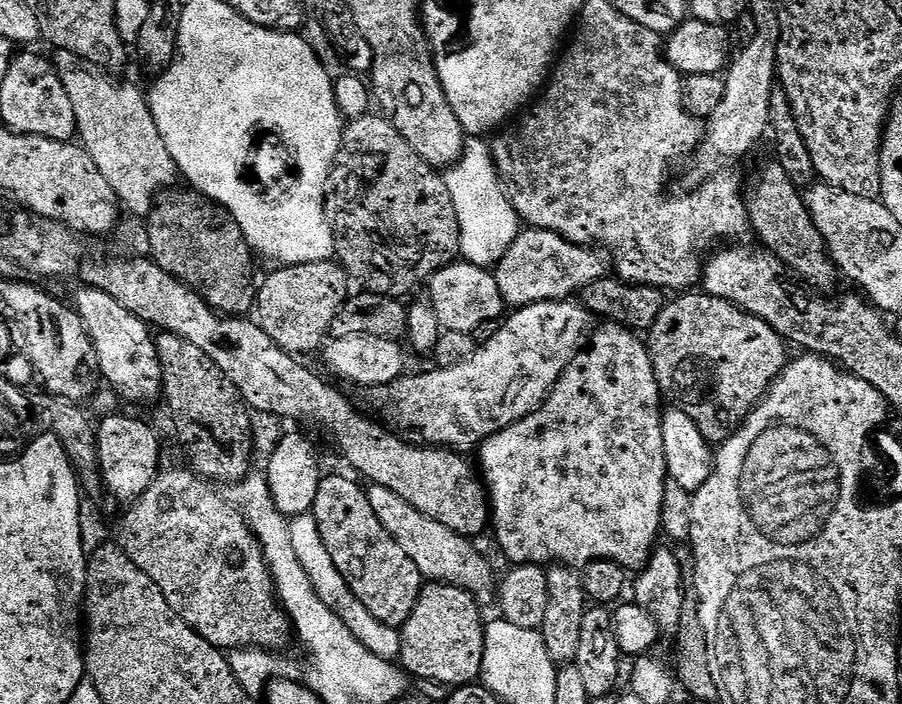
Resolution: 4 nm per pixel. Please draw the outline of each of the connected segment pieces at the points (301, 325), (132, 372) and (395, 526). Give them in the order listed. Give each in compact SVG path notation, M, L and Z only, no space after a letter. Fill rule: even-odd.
M335 259L309 264L277 267L264 281L259 281L254 305L254 323L284 352L321 351L332 323L350 295L350 277Z
M87 286L77 287L76 304L74 311L80 316L82 326L94 348L96 355L96 367L99 375L108 379L108 384L124 400L129 400L132 404L148 404L151 400L160 400L164 391L164 375L162 374L161 362L156 350L153 329L142 318L134 318L130 310L118 306L110 294L106 294L97 288Z
M373 484L366 493L378 522L382 522L394 542L406 550L406 555L414 561L414 566L418 566L425 581L452 584L473 594L481 594L491 586L492 568L469 537L446 530L446 526L442 526L442 522L434 522L434 518L426 518L426 514L414 510L406 498L398 498L398 494L394 494L394 490L386 490L386 486Z

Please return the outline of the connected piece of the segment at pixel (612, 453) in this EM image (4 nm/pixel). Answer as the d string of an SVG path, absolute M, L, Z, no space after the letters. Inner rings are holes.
M604 322L601 325L600 329L597 327L591 333L590 339L587 341L587 344L589 342L588 349L586 349L586 344L583 350L577 351L576 355L572 357L568 369L560 375L552 392L544 399L544 403L526 418L486 437L478 449L478 455L480 455L478 472L488 493L492 510L490 528L493 533L496 531L496 540L500 543L501 550L512 559L513 565L538 564L544 566L549 562L555 562L560 566L583 566L591 560L613 560L615 564L622 565L626 570L639 570L647 564L649 556L654 551L657 543L657 541L655 542L656 535L658 537L661 535L663 492L669 478L666 456L662 446L660 387L656 381L647 343L632 329L623 328L620 324Z

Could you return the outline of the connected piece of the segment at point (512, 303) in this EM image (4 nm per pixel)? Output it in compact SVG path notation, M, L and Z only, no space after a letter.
M528 228L521 231L510 250L506 250L499 264L495 265L494 275L505 305L515 310L525 308L527 304L547 300L564 302L575 297L590 282L605 279L604 264L606 268L605 257L591 247L571 244L550 230Z

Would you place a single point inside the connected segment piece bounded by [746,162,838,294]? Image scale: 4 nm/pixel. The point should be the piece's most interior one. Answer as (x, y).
(776, 212)

